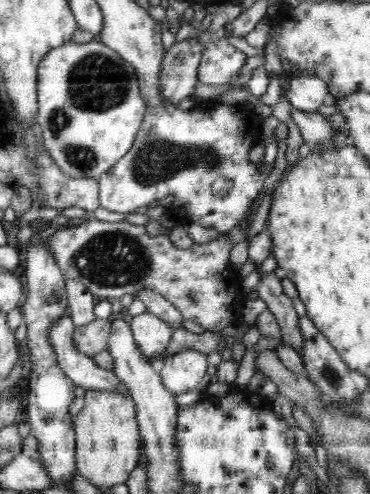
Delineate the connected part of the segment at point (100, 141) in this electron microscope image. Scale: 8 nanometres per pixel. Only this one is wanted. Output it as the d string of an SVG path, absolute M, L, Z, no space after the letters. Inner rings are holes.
M94 39L82 44L66 43L42 58L37 68L37 123L42 129L45 148L64 174L84 178L92 170L92 176L100 178L128 154L146 116L146 99L140 93L137 78L136 69L130 62L102 41Z

